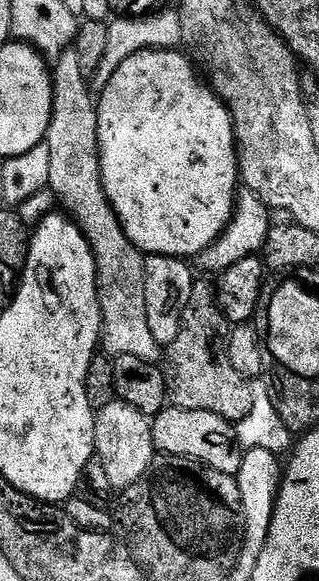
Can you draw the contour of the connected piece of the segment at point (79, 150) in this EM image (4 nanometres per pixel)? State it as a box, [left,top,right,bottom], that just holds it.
[45,50,161,365]

